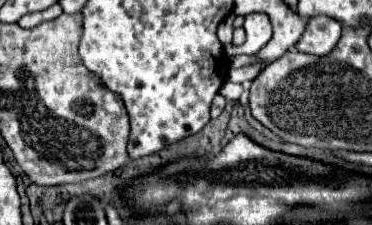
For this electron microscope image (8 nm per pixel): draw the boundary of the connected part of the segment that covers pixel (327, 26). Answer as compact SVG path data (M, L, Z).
M329 16L311 18L303 38L297 44L297 50L315 54L315 56L325 56L337 46L341 32L343 32L343 26Z

